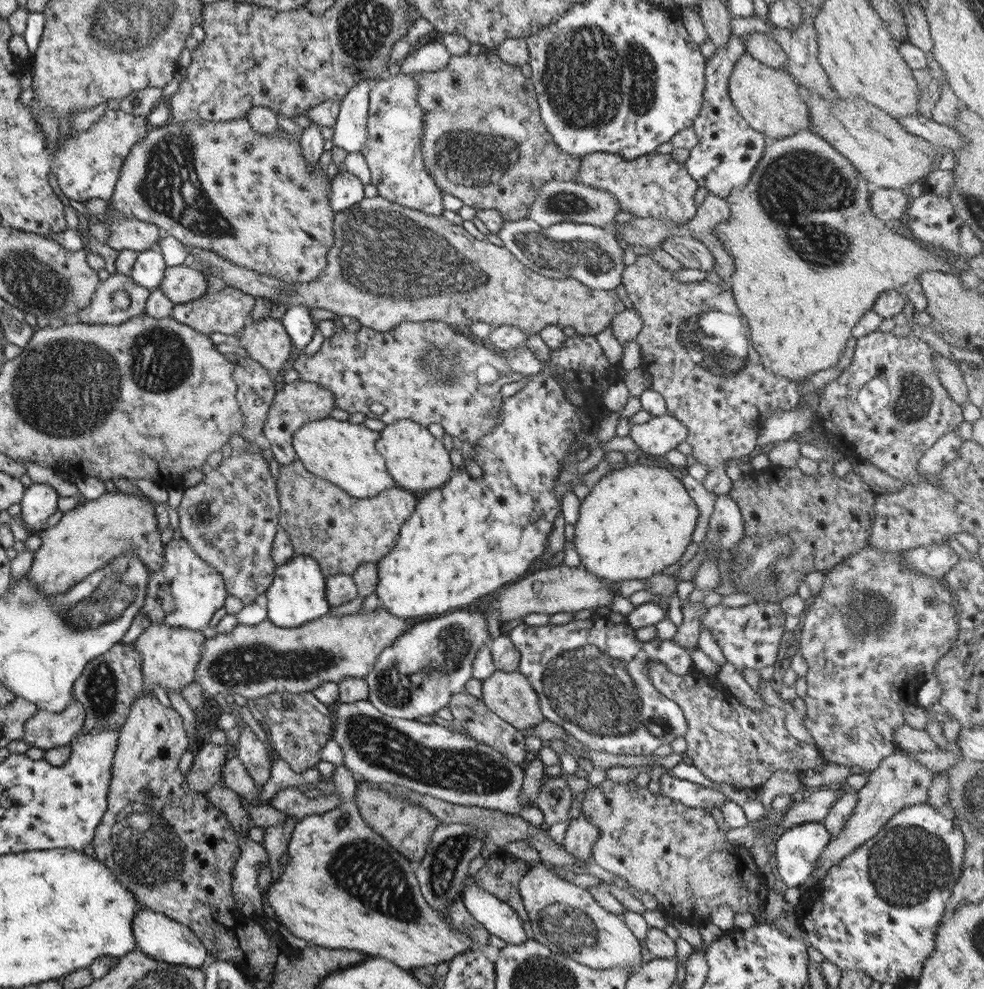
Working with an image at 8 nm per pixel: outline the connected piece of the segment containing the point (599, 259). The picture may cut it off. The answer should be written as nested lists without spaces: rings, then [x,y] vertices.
[[[527,218],[503,223],[496,235],[502,240],[503,247],[507,248],[519,263],[547,278],[569,277],[597,290],[611,290],[621,282],[621,273],[625,268],[622,262],[623,252],[617,245],[613,232],[606,226],[555,223],[544,229]]]

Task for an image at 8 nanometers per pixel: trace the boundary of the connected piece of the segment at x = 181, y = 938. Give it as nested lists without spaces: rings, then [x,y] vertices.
[[[147,907],[141,908],[136,915],[133,915],[132,930],[135,951],[140,951],[153,960],[187,968],[200,968],[208,955],[203,944],[199,942],[199,937],[195,936],[190,928]]]

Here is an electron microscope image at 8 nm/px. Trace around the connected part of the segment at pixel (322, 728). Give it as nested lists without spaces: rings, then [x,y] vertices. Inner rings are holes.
[[[274,690],[261,699],[253,700],[253,703],[264,714],[265,720],[269,722],[267,726],[272,746],[276,750],[278,758],[287,762],[293,772],[301,773],[320,761],[319,750],[327,741],[332,739],[334,724],[331,723],[331,716],[329,716],[327,708],[314,697],[312,691],[293,694]],[[270,706],[277,710],[279,722],[273,722],[266,715],[269,712],[267,708]]]

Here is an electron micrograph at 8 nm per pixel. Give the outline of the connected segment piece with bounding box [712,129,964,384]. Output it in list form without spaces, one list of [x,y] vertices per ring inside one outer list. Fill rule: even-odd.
[[[807,129],[778,139],[766,138],[762,155],[751,170],[746,183],[740,189],[731,189],[724,198],[728,204],[729,216],[728,219],[718,222],[712,228],[712,236],[722,244],[730,258],[733,259],[733,267],[735,268],[733,268],[733,274],[729,276],[728,281],[734,295],[734,304],[738,308],[739,314],[743,314],[747,318],[749,340],[759,355],[761,364],[774,375],[801,384],[806,376],[833,367],[850,336],[850,330],[865,312],[871,311],[873,301],[883,291],[898,290],[905,282],[916,279],[919,274],[925,271],[937,271],[951,275],[958,275],[960,271],[964,271],[962,264],[958,265],[954,260],[951,260],[951,257],[947,258],[943,252],[929,245],[922,245],[915,238],[906,238],[897,234],[890,224],[879,220],[872,213],[868,203],[870,189],[868,182],[844,156],[841,156],[840,152],[827,144],[825,139]]]

